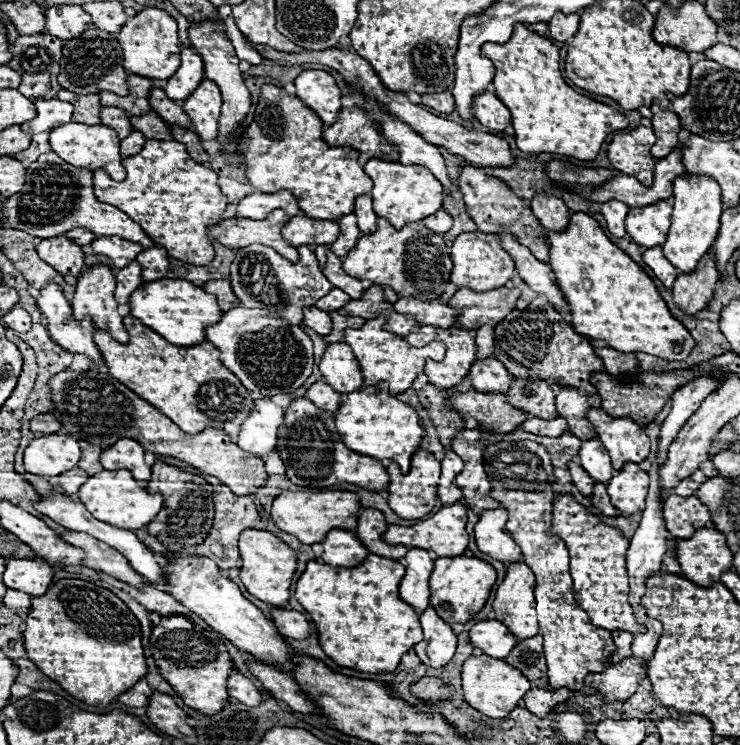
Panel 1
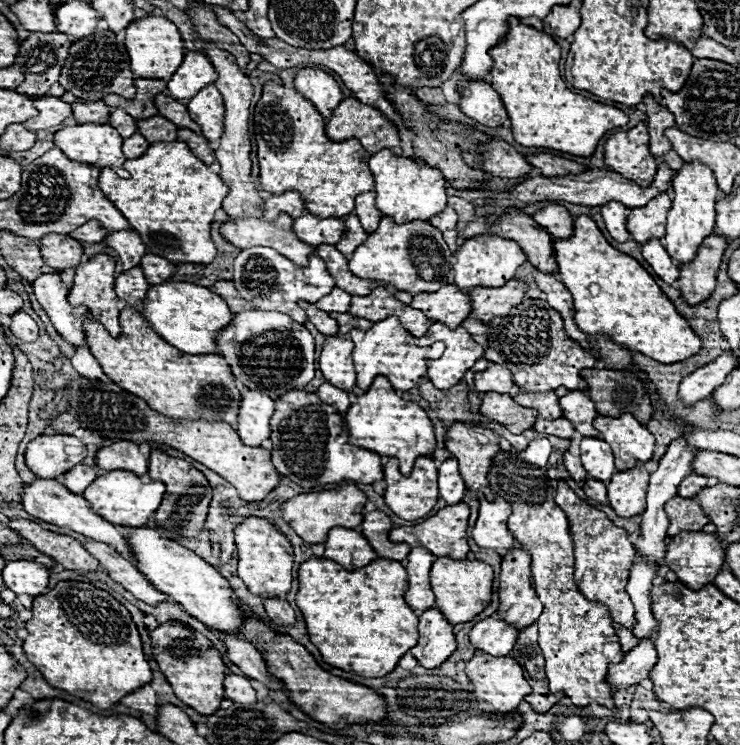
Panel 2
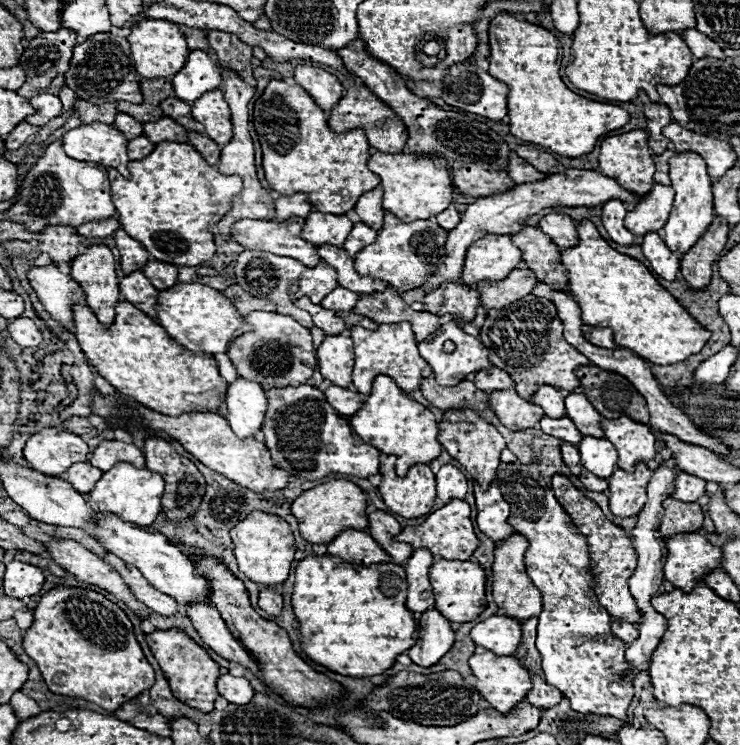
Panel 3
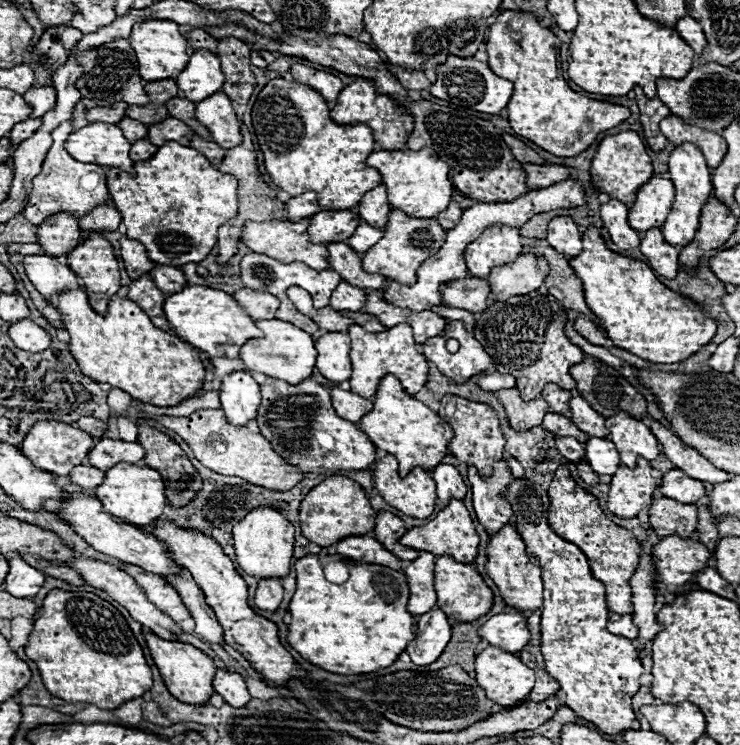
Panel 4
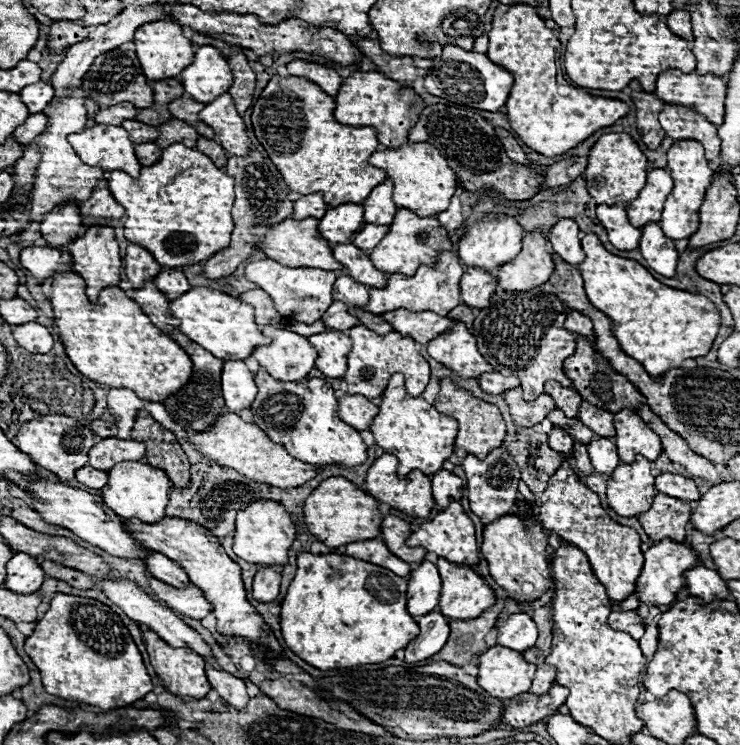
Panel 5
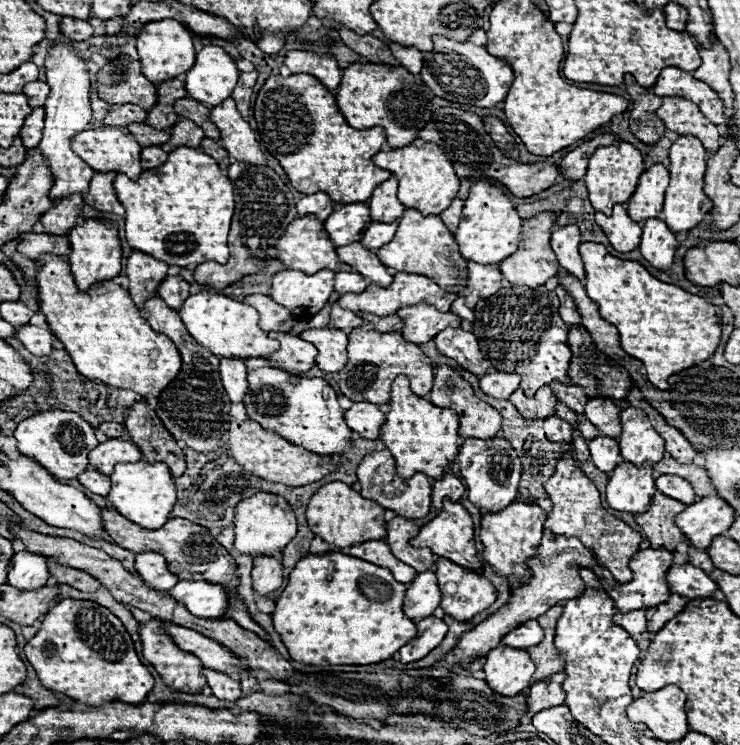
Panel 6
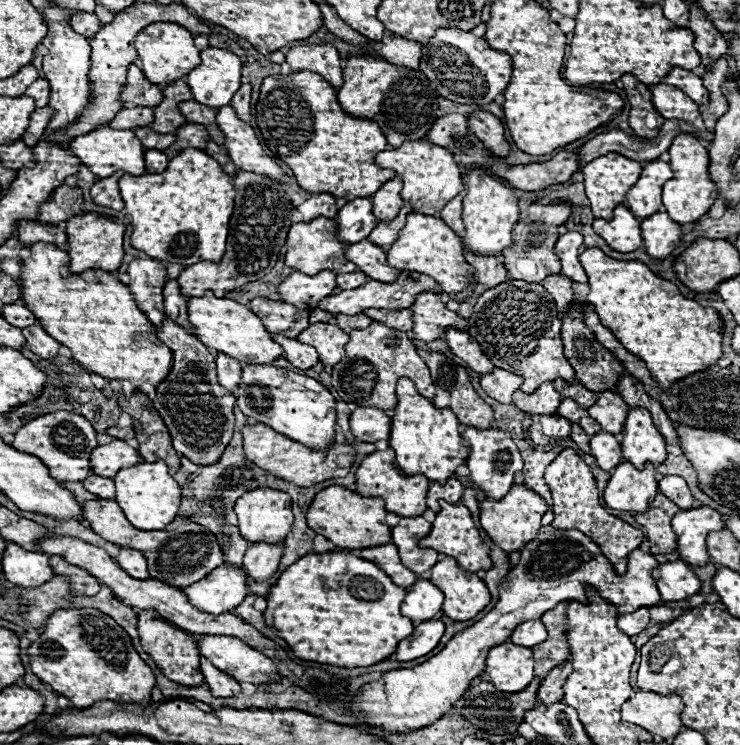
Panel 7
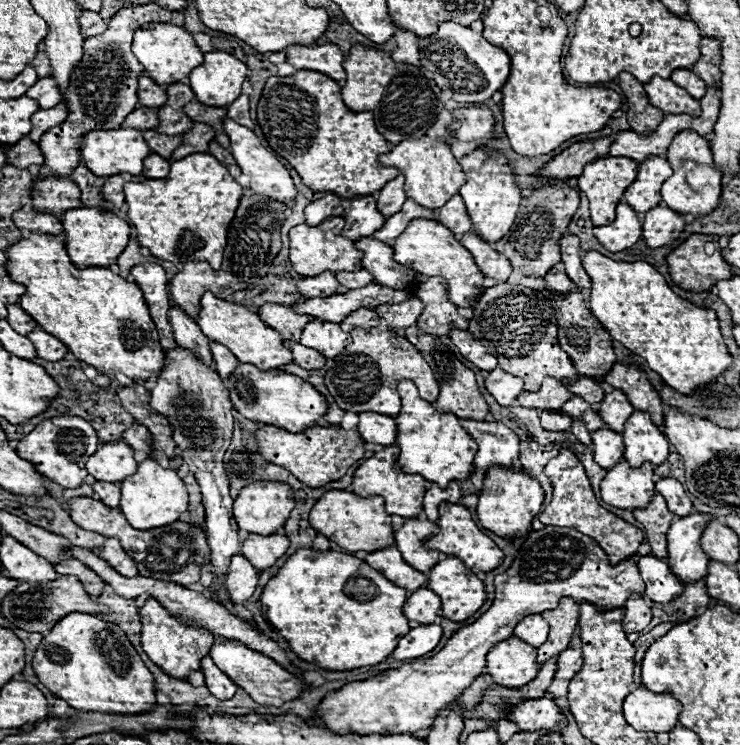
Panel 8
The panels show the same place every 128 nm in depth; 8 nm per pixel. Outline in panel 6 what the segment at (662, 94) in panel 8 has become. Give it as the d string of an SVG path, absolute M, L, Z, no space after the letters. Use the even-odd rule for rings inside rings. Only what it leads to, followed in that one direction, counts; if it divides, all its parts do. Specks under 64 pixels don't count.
M662 98L662 106L658 108L658 116L666 124L668 130L680 136L696 136L704 144L708 152L716 152L720 146L718 128L706 120L706 116L694 106L694 102L686 102L686 98Z

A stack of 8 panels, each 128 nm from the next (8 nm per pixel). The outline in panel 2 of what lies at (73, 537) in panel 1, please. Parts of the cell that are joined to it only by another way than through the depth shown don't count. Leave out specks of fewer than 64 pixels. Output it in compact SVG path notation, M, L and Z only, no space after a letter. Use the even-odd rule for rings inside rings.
M86 542L84 548L98 558L98 562L102 564L102 568L108 572L108 576L114 582L120 582L128 592L132 592L138 600L150 604L150 606L158 606L160 602L168 600L174 602L170 596L158 592L134 566L132 562L128 562L126 558L122 558L114 548L102 544L102 542Z

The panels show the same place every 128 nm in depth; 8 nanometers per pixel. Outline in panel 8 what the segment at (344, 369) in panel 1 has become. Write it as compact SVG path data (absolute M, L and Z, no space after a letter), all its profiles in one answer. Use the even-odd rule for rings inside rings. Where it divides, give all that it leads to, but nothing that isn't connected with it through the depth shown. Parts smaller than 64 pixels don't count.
M312 320L304 328L300 344L318 350L326 358L334 358L350 344L350 334L342 332L340 324Z

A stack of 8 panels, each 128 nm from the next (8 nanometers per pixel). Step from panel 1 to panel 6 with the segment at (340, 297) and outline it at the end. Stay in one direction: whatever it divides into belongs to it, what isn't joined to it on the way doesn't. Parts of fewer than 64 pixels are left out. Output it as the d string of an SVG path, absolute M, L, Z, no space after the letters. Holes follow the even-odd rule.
M336 272L336 286L334 286L334 290L338 294L362 292L366 286L368 286L368 280L362 278L362 274L356 274L356 272Z

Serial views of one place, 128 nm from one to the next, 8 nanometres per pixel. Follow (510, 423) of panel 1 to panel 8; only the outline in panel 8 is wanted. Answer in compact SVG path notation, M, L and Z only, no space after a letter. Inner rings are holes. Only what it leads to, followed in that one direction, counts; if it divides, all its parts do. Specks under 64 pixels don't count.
M544 378L538 392L522 392L518 396L518 404L524 408L536 408L536 410L558 410L562 402L570 400L574 394L570 394L560 380Z

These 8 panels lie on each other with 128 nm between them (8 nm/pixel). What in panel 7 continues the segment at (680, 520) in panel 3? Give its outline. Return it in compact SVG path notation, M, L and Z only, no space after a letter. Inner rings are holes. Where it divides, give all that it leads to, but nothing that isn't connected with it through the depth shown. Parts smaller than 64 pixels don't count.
M656 494L650 510L644 514L636 514L636 522L644 526L646 530L646 538L650 540L652 554L670 554L674 552L676 546L676 534L672 532L670 520L674 518L674 514L678 514L680 508L670 502L664 494Z

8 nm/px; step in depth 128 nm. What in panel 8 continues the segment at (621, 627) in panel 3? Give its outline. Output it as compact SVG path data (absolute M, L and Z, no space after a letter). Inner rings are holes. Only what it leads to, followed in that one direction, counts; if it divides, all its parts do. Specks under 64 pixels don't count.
M634 594L634 598L630 598L630 602L624 604L624 610L626 610L626 616L622 620L622 628L626 634L642 632L652 620L650 602L644 596Z

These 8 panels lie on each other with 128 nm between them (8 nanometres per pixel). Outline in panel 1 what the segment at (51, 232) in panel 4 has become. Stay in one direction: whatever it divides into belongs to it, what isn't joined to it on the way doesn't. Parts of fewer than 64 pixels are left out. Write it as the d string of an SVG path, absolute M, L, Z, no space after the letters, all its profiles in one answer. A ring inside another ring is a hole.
M66 236L46 238L36 246L38 256L60 274L78 276L84 268L84 252Z

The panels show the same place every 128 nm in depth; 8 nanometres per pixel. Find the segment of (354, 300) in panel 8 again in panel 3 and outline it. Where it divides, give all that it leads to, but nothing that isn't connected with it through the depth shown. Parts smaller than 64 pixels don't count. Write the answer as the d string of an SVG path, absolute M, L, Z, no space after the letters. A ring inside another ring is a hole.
M564 170L560 174L552 174L546 180L540 182L530 182L530 184L516 184L512 190L508 190L506 194L494 194L488 198L478 198L474 204L468 206L468 210L464 212L460 224L450 230L448 234L448 242L446 242L446 254L444 260L440 262L440 268L430 274L430 278L426 278L426 282L416 288L418 292L430 294L430 290L434 290L434 286L440 286L442 282L456 282L460 280L462 274L462 262L466 256L466 250L472 242L480 240L482 236L488 234L516 234L524 224L526 218L538 214L544 208L552 208L552 206L568 206L568 208L576 208L576 206L596 206L600 202L608 202L608 200L626 200L626 202L640 202L642 196L634 196L634 194L626 194L624 188L620 188L612 178L602 176L600 172L594 170Z

